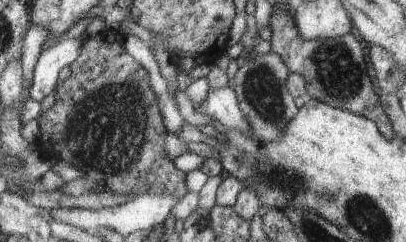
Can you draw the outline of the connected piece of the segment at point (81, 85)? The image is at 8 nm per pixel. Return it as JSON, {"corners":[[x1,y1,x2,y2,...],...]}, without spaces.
{"corners":[[96,34,88,37,80,50,79,59,70,65,70,76,54,91,55,103,38,118,39,135,34,138,30,150,37,150,43,156,76,167,85,181,93,183,93,187,96,184,95,193,108,192,135,198,169,193,179,199,184,197,187,193,187,173,181,171,169,158,169,151,165,151,165,147,169,147,169,130,164,122,159,97,151,87,147,69,127,53,119,35]]}

